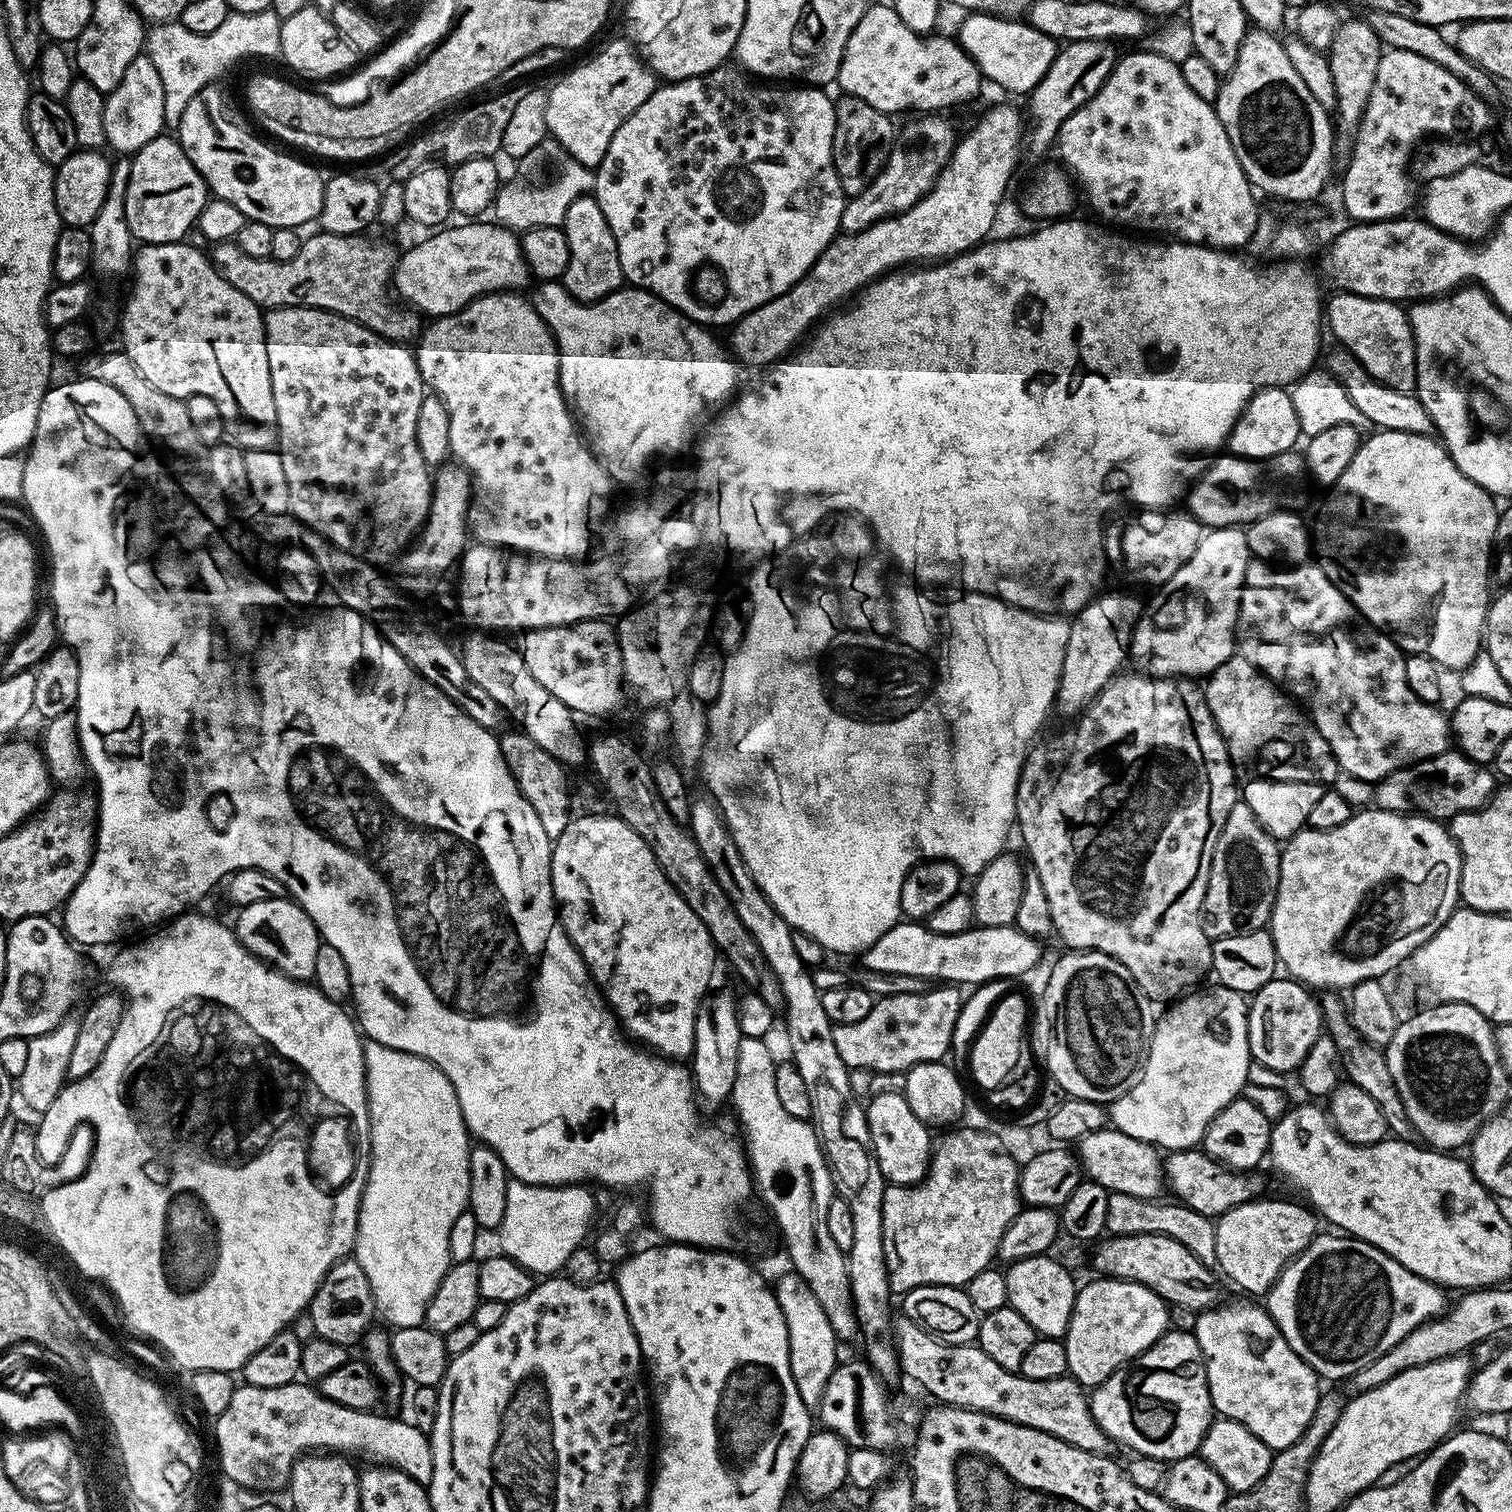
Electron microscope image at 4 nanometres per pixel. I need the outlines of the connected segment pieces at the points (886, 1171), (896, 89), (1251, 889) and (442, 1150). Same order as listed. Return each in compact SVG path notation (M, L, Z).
M877 1091L866 1104L868 1125L870 1126L870 1138L872 1139L872 1152L878 1158L878 1166L882 1170L885 1181L887 1181L888 1184L916 1184L928 1173L928 1161L932 1159L934 1140L933 1137L928 1137L930 1128L922 1123L918 1115L914 1114L914 1111L911 1110L903 1091L878 1092L879 1091Z
M873 3L862 14L858 26L850 34L846 42L846 50L842 54L840 69L835 83L840 84L840 92L849 96L857 96L864 102L874 106L878 111L887 114L904 112L907 108L921 108L924 114L933 110L948 110L951 104L959 100L972 100L980 92L982 75L974 58L970 56L955 39L937 34L921 34L910 30L902 18L887 3Z
M1237 802L1226 814L1226 826L1222 826L1222 834L1218 834L1218 842L1214 846L1214 854L1210 862L1210 878L1204 895L1202 919L1204 933L1208 939L1221 940L1238 934L1250 934L1254 930L1264 928L1271 921L1272 907L1276 901L1276 891L1280 881L1281 845L1254 818L1254 810L1243 802Z
M364 1040L364 1077L366 1078L366 1094L368 1095L368 1131L372 1142L372 1150L368 1161L368 1180L364 1184L364 1193L360 1199L360 1213L356 1223L356 1246L354 1258L366 1270L366 1278L370 1278L370 1290L376 1299L376 1311L382 1317L392 1323L393 1329L405 1328L406 1326L418 1326L424 1324L424 1315L430 1306L430 1298L434 1298L434 1290L438 1290L438 1282L446 1274L446 1270L453 1264L450 1254L450 1226L454 1226L458 1214L462 1214L468 1208L468 1195L470 1194L470 1154L472 1148L470 1133L462 1106L458 1102L458 1094L446 1078L444 1071L434 1066L426 1058L418 1054L410 1054L402 1050L394 1050L390 1046L382 1046L377 1040Z

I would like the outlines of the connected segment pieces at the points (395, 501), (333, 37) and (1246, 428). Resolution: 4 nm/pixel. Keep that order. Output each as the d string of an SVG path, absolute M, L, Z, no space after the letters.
M274 308L264 312L264 333L266 334L266 358L270 362L270 386L274 390L274 410L278 414L278 451L286 482L290 486L290 506L288 512L297 516L306 526L322 534L334 546L361 556L363 560L381 562L399 557L412 543L414 537L424 527L428 511L432 505L434 480L430 469L418 450L416 431L418 430L418 406L422 406L426 395L426 385L422 382L415 351L403 344L393 344L374 334L356 320L347 320L333 312L323 312L317 308Z
M313 6L298 10L298 14L290 14L281 19L279 55L284 56L285 62L294 71L304 76L336 78L357 67L358 53L356 47L334 26L331 15L327 11L319 12L318 8Z
M1265 386L1240 410L1240 416L1234 422L1231 434L1228 435L1226 448L1231 455L1267 462L1271 456L1293 451L1301 440L1302 433L1297 411L1294 410L1294 402L1291 401L1291 391L1284 386Z

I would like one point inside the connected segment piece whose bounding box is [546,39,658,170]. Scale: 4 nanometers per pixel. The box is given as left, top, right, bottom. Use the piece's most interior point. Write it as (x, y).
(585, 108)

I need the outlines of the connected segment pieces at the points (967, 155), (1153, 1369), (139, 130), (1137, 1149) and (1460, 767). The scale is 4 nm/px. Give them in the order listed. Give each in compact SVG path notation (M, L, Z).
M1012 104L994 105L969 130L968 136L961 135L957 139L956 149L952 151L946 166L940 171L936 185L922 199L914 202L914 206L910 206L905 212L899 212L897 216L871 224L866 230L837 235L836 239L828 243L826 250L822 250L822 254L810 266L806 275L797 284L790 286L790 290L750 310L731 325L729 332L732 333L729 334L728 340L726 339L731 355L741 365L749 364L752 368L760 368L759 370L767 369L777 360L783 360L789 355L805 339L806 333L815 329L820 321L841 303L839 300L843 296L851 297L881 276L887 276L889 272L903 269L913 262L943 262L968 252L977 244L985 243L993 235L992 227L996 224L996 215L999 214L1000 203L1004 200L1004 187L1008 184L1008 175L1011 174L1012 163L1016 160L1016 139L1019 136L1019 110Z
M1169 1330L1154 1342L1142 1355L1136 1357L1131 1364L1110 1374L1100 1384L1095 1385L1090 1392L1092 1413L1109 1441L1125 1444L1133 1448L1135 1455L1149 1456L1167 1462L1181 1460L1187 1456L1197 1455L1200 1444L1208 1432L1214 1419L1214 1409L1210 1390L1208 1389L1208 1375L1204 1365L1204 1355L1198 1346L1192 1332L1178 1332Z
M141 54L130 62L130 70L122 74L122 82L107 93L103 108L103 130L107 145L120 154L135 154L146 142L165 131L163 120L163 86L154 62L146 54Z
M1105 1126L1094 1134L1086 1134L1086 1138L1078 1142L1078 1159L1083 1175L1109 1192L1155 1200L1161 1195L1160 1191L1165 1191L1164 1165L1156 1145L1130 1138L1130 1134L1122 1134L1111 1126Z
M1449 750L1429 760L1419 760L1416 764L1391 772L1385 780L1375 785L1374 804L1384 812L1419 814L1448 822L1453 816L1473 812L1488 803L1497 787L1498 780L1491 767L1475 764L1459 750Z

